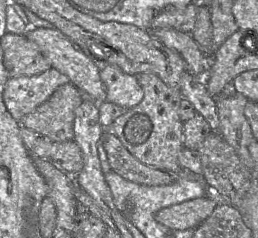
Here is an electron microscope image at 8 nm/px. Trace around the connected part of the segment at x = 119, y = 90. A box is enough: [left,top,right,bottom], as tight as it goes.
[100,65,144,110]

